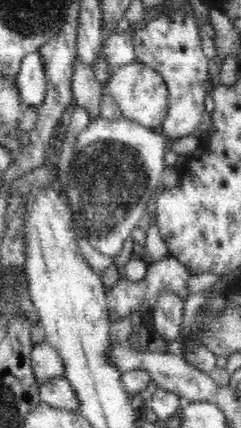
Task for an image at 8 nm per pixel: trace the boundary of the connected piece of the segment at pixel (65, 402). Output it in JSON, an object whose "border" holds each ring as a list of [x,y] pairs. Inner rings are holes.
{"border":[[[54,376],[44,383],[38,383],[41,400],[52,407],[78,412],[78,400],[70,382],[61,376]]]}

